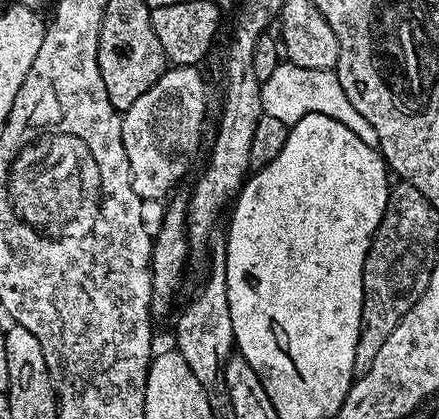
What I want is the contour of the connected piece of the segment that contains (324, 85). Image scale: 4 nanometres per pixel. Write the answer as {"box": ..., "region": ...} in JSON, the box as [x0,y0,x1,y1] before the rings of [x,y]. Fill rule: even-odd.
{"box":[261,61,379,148],"region":[[[287,61],[279,62],[272,76],[262,82],[261,107],[263,114],[271,115],[282,121],[286,126],[295,125],[308,114],[328,115],[343,123],[358,139],[369,146],[377,148],[379,136],[372,124],[360,115],[356,107],[352,107],[344,89],[340,86],[337,74],[333,71],[315,71],[304,67],[296,67]]]}

